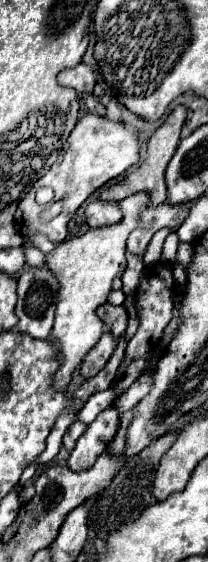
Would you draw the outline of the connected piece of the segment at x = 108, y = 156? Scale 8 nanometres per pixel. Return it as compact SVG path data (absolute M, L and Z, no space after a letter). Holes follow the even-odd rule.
M86 114L78 120L78 124L74 126L70 138L68 138L68 146L60 158L60 162L56 162L34 186L32 190L26 194L26 198L18 204L16 210L16 230L24 236L30 238L34 234L44 234L50 240L56 240L54 244L60 244L66 234L68 234L68 222L72 220L72 216L76 214L76 210L80 208L80 204L92 194L96 192L100 186L104 186L108 180L120 176L122 172L126 172L130 166L134 166L140 158L140 144L138 144L138 134L130 128L126 128L120 122L110 122L102 116L96 114ZM40 186L52 186L54 188L54 202L62 202L62 212L48 224L40 222L40 212L46 208L42 204L36 204L34 194Z

